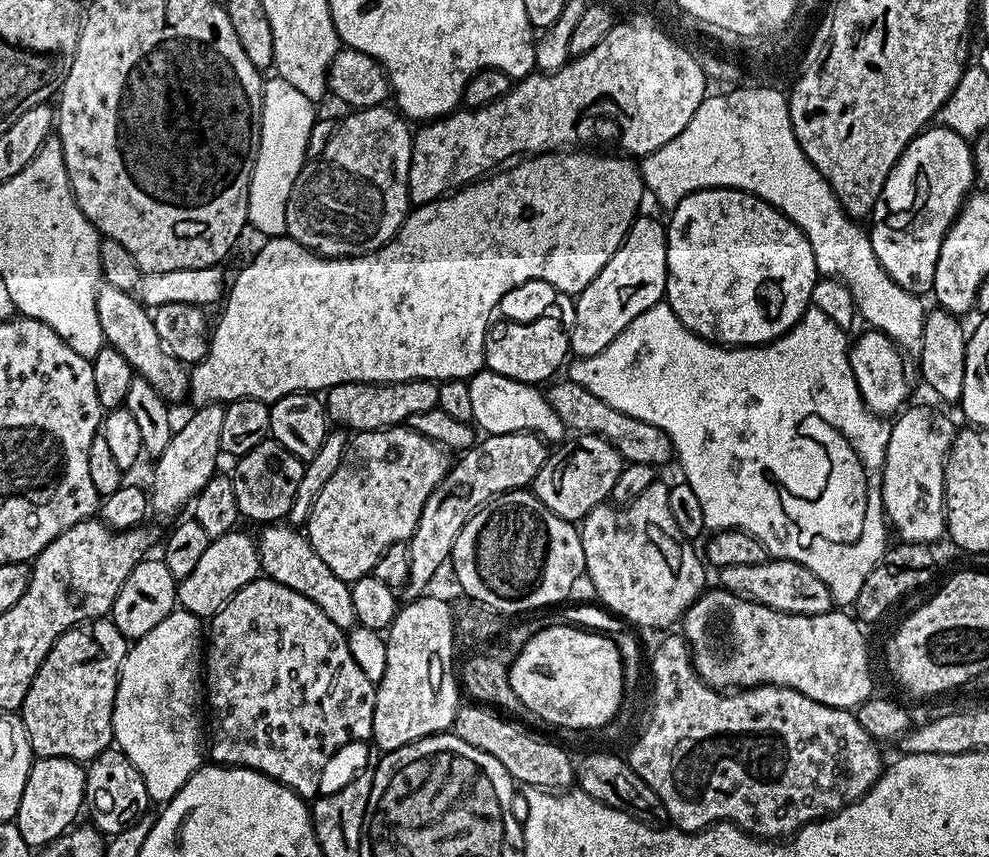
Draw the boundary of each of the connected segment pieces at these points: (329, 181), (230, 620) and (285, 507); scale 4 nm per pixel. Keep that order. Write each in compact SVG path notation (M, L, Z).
M388 106L361 108L350 115L335 125L322 154L305 163L286 206L287 235L325 258L376 251L396 235L410 211L408 171L414 132L409 121Z
M257 578L250 581L222 610L211 617L210 627L206 632L206 704L212 707L212 741L207 741L206 756L213 765L225 768L249 768L255 772L261 772L291 788L306 802L311 802L321 795L320 783L324 780L324 767L335 758L336 752L343 750L347 744L355 740L371 741L372 723L374 722L374 702L376 701L376 685L362 674L358 662L354 662L354 654L350 654L348 637L346 632L330 622L330 618L310 600L302 594L280 585L274 580Z
M271 438L254 446L250 454L235 461L236 469L230 472L234 482L234 498L238 498L238 510L241 517L261 522L280 522L287 517L294 502L294 493L298 491L298 482L302 482L305 461L300 460L286 446Z

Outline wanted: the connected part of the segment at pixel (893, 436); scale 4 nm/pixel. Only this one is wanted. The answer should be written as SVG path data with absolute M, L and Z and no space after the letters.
M913 403L911 406L905 407L891 421L888 429L888 445L886 446L886 458L884 459L884 473L882 474L882 502L887 516L887 523L890 525L891 531L896 532L901 541L905 544L927 544L935 545L935 540L944 540L946 536L946 513L944 510L944 464L948 461L948 451L952 448L952 440L956 437L957 425L952 425L952 420L944 412L939 412L936 408L927 408L924 404Z

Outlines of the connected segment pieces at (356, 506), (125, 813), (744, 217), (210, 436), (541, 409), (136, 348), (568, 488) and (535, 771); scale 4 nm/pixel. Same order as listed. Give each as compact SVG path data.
M407 426L379 428L376 432L356 432L349 439L340 468L334 470L330 482L322 486L322 494L318 494L310 510L306 525L309 542L337 578L351 582L369 575L380 555L391 544L403 544L411 540L426 505L426 498L430 498L438 482L448 475L449 467L450 456L445 449L433 440L419 436Z
M109 746L87 765L84 774L84 803L92 815L91 823L101 834L115 834L135 824L149 811L150 801L142 774L119 747Z
M703 188L691 192L682 198L675 208L671 209L669 220L666 220L668 245L666 246L666 262L668 263L668 286L666 289L666 302L674 310L674 314L695 334L703 340L710 340L714 344L725 346L755 346L758 344L771 344L780 336L785 336L800 320L800 315L812 303L811 290L814 283L814 265L811 244L806 234L784 215L780 209L768 204L760 196L752 192L743 192L737 188Z
M206 404L195 409L196 413L177 427L172 433L169 445L162 454L155 457L156 469L152 472L150 487L150 508L160 516L172 516L180 507L195 500L196 495L206 486L206 482L217 471L216 459L221 459L220 435L222 434L222 414L224 404Z
M487 370L476 372L468 377L467 381L472 420L481 433L493 436L494 434L535 432L545 442L553 442L552 440L560 442L565 439L566 429L562 418L554 414L545 393L537 385L524 384L521 380L506 378L502 374Z
M101 283L96 290L96 314L107 347L118 350L122 358L132 367L137 377L145 379L168 402L189 395L190 372L179 360L175 360L164 347L154 330L151 315L132 292L118 290L118 286Z
M576 434L571 438L572 441L569 439L561 443L557 447L561 448L549 455L530 488L550 511L558 514L558 518L580 522L585 516L595 513L596 507L611 497L614 482L618 482L618 474L626 462L620 456L620 451L610 446L610 442L606 442L601 436Z
M468 702L457 708L454 734L462 738L462 742L470 742L470 746L490 754L490 758L498 758L498 762L502 762L502 766L506 766L512 775L513 781L521 785L533 784L535 788L545 790L564 790L573 783L573 757L568 757L558 745L531 736L524 726L497 714L487 706Z

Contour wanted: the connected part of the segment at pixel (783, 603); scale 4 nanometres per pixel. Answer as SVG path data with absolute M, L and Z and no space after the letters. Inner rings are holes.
M769 558L754 566L730 566L719 569L718 576L720 576L719 587L725 588L727 592L753 600L762 606L770 606L779 612L813 616L831 612L834 608L834 601L826 582L822 582L818 574L806 570L806 566L793 560Z

